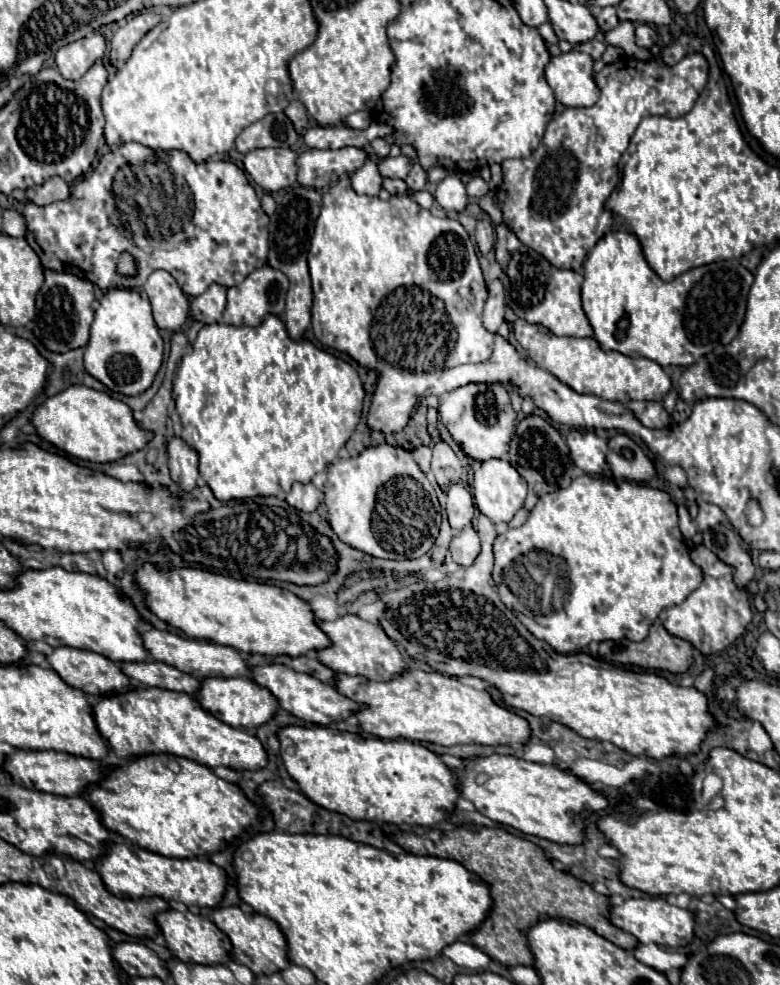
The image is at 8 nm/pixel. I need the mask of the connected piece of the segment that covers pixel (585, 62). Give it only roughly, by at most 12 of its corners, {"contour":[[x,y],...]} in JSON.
{"contour":[[570,50],[546,66],[564,106],[592,106],[592,58]]}

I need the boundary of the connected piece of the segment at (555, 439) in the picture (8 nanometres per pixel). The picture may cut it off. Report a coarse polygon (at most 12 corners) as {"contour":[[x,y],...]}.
{"contour":[[526,416],[510,464],[528,502],[580,476],[560,432]]}

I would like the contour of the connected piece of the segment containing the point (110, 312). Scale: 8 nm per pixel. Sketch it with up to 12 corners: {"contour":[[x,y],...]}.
{"contour":[[108,290],[84,368],[138,396],[162,366],[150,302]]}

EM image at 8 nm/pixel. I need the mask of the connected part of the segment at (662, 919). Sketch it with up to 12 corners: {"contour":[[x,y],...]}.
{"contour":[[630,898],[610,922],[640,944],[686,946],[694,918],[664,898]]}

